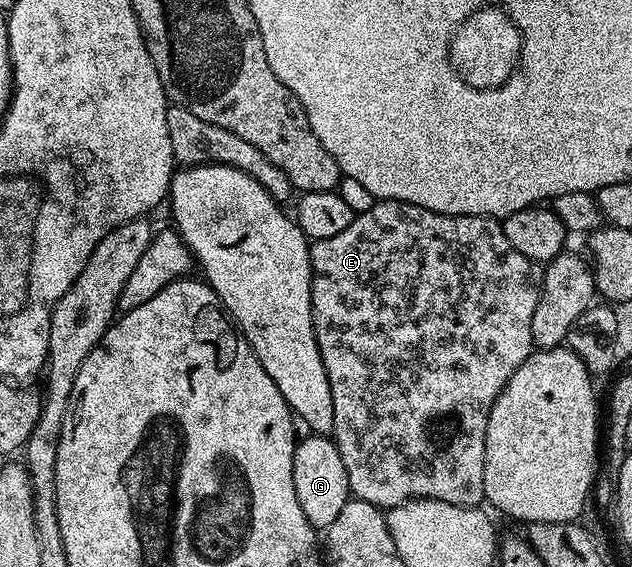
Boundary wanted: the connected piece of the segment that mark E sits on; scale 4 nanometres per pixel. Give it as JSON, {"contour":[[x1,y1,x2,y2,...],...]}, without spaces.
{"contour":[[378,200,373,203,370,209,365,209,356,214,347,227,347,231,342,231,340,235,335,235,331,239,312,242,309,254,313,264,313,326,319,343,319,351,323,359,323,367,327,371,327,379,331,383,331,399,335,399,335,427,331,434,336,441,339,451,343,455,343,467,347,467,347,479,349,480,349,492,358,501,366,501,376,505,382,511,388,511,395,508,396,505,402,505,408,501,416,501,419,497,430,497,443,503,455,503,456,505,480,506,485,501,485,492,483,491,483,471,485,470,485,440,487,439,487,423,491,415,491,409,497,396,503,391,503,387,511,379,511,375,516,369,528,359,529,354,534,352,535,346,533,336,531,335,531,319,535,316,535,307,539,307,541,302,541,279,542,270,538,262,527,259,511,243,505,234,505,226,496,217,476,217,475,215,443,215,431,211,427,207,419,207,415,203,406,201,383,201]]}

